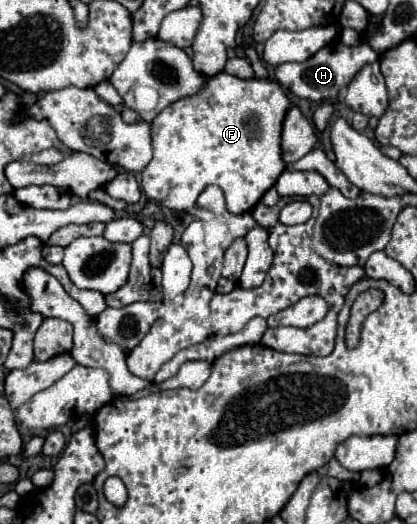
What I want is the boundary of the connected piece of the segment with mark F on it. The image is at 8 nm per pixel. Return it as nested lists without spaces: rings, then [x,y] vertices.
[[[224,71],[208,77],[198,93],[168,105],[152,121],[154,157],[142,171],[144,194],[149,200],[162,203],[162,206],[172,211],[190,213],[192,217],[208,217],[204,209],[196,207],[196,199],[208,185],[218,185],[226,195],[228,213],[238,215],[250,211],[276,183],[278,175],[286,167],[286,163],[282,161],[280,133],[290,105],[292,103],[288,95],[272,79],[240,79]]]

